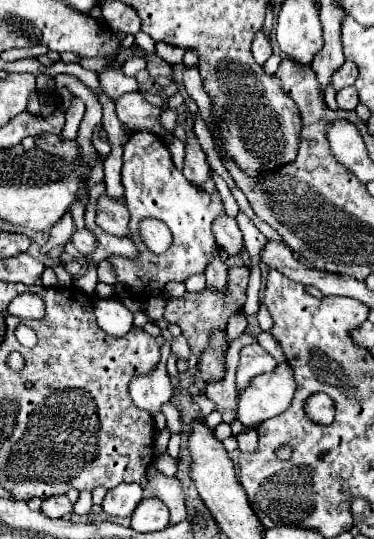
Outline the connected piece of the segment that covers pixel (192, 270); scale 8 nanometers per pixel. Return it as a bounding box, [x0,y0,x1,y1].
[109,132,223,296]

